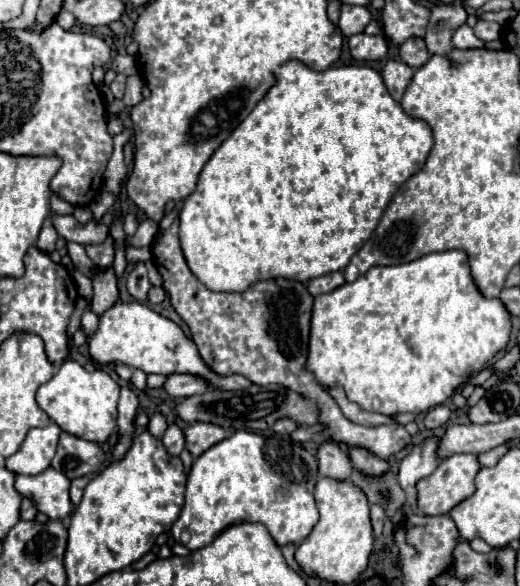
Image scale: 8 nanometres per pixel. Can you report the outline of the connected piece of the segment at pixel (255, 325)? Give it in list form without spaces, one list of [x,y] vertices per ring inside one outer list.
[[[177,220],[173,226],[159,238],[157,244],[153,244],[153,262],[157,270],[163,276],[163,288],[169,292],[169,300],[177,314],[187,322],[191,330],[191,338],[199,348],[201,358],[205,364],[219,376],[231,376],[231,374],[241,374],[247,380],[251,380],[257,386],[267,386],[267,384],[285,384],[287,388],[293,388],[293,392],[301,394],[307,400],[313,400],[319,410],[319,422],[325,426],[323,430],[323,442],[333,442],[333,444],[347,444],[347,446],[357,446],[365,448],[377,458],[387,460],[389,456],[401,452],[409,442],[411,436],[407,434],[405,426],[401,424],[383,424],[377,428],[365,428],[359,424],[353,424],[351,420],[345,420],[343,412],[337,408],[337,402],[333,396],[329,396],[321,384],[315,382],[313,374],[303,370],[305,360],[307,360],[307,342],[309,342],[309,320],[311,320],[311,306],[313,306],[313,296],[307,292],[307,288],[301,282],[287,280],[287,278],[277,278],[277,280],[265,280],[253,284],[249,290],[235,294],[235,292],[211,292],[205,288],[189,270],[181,248],[179,248],[179,238],[177,238]]]

